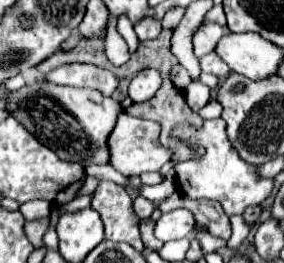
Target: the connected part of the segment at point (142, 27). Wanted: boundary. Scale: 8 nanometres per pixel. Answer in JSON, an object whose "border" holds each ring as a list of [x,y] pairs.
{"border":[[[143,18],[143,22],[139,22],[139,26],[135,26],[135,32],[137,32],[137,36],[139,36],[141,42],[153,40],[153,38],[157,38],[159,32],[161,32],[161,22]]]}

